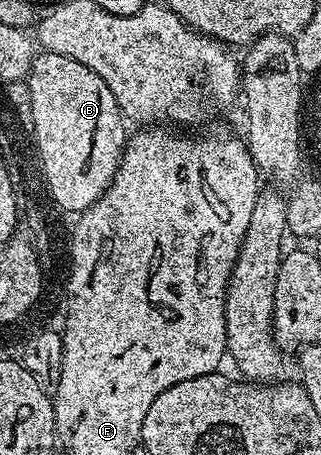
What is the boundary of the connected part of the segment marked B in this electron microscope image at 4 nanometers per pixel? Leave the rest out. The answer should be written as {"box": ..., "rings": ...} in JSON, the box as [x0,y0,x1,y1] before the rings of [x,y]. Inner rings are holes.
{"box":[27,52,127,209],"rings":[[[41,52],[34,57],[33,68],[27,75],[27,95],[29,112],[37,119],[38,137],[54,194],[69,206],[87,209],[95,204],[95,200],[99,200],[99,196],[103,196],[111,184],[127,141],[127,122],[115,96],[111,96],[111,88],[107,88],[107,84],[95,72],[91,72],[87,64],[79,64],[79,60],[71,56]]]}

